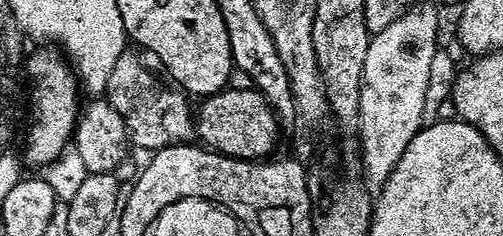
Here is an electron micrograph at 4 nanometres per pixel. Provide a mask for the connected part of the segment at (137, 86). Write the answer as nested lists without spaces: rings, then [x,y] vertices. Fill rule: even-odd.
[[[122,56],[115,62],[111,75],[107,80],[104,95],[109,104],[119,110],[124,118],[124,126],[130,140],[148,150],[161,149],[172,143],[186,141],[191,132],[194,133],[195,124],[193,114],[190,114],[186,102],[179,98],[175,102],[175,110],[170,110],[169,103],[164,101],[164,94],[152,92],[150,74],[133,58]]]

